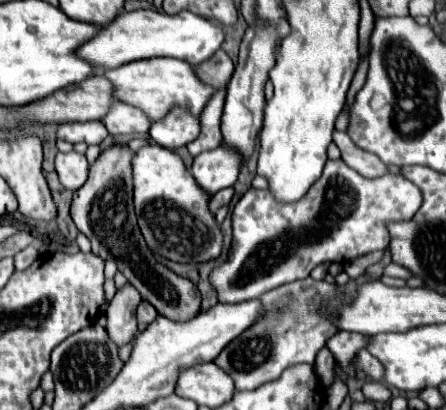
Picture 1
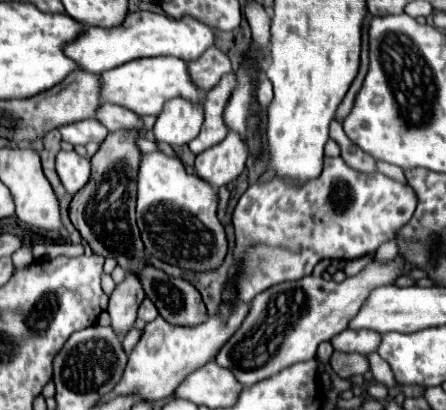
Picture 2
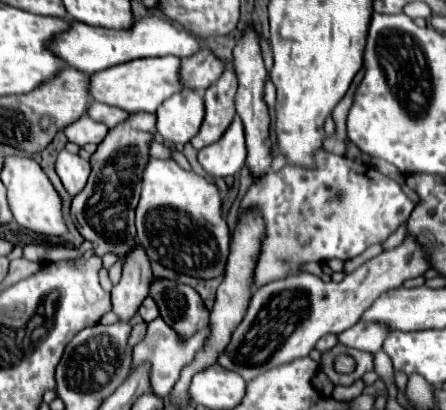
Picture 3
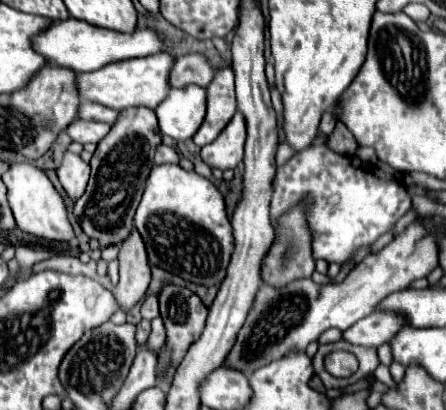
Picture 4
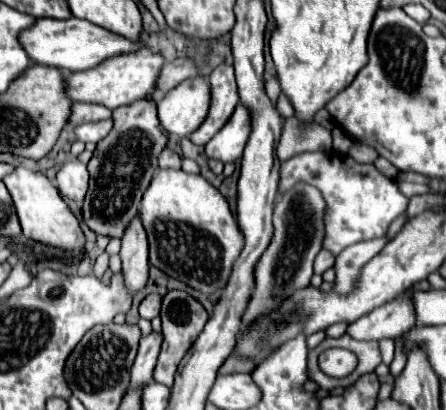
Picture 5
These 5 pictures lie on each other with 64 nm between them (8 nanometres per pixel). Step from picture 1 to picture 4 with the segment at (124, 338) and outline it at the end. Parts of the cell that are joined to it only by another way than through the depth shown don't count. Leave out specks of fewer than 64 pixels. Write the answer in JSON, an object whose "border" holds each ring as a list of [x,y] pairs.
{"border":[[[130,232],[128,240],[120,244],[120,282],[114,286],[114,296],[120,302],[122,310],[130,310],[148,290],[150,284],[150,266],[148,256],[144,248],[142,236],[136,232]]]}

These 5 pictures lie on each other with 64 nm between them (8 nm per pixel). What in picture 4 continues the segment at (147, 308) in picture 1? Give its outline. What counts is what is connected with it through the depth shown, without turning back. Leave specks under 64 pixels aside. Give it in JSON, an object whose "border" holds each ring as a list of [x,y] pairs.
{"border":[[[154,294],[148,296],[148,298],[144,300],[140,312],[142,312],[142,318],[146,318],[146,320],[156,318],[156,316],[158,316],[158,296],[154,296]]]}

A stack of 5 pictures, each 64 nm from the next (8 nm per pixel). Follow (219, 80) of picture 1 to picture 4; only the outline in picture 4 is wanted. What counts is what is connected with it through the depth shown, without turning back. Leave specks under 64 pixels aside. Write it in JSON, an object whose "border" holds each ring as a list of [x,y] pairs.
{"border":[[[186,54],[176,58],[176,64],[172,66],[172,76],[168,76],[168,84],[172,84],[172,88],[188,84],[208,86],[212,76],[214,70],[210,68],[208,60],[202,54]]]}

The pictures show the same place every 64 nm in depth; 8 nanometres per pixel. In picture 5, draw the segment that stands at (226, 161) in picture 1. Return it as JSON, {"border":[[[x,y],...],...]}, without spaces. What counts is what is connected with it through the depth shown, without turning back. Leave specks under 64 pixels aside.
{"border":[[[238,104],[230,120],[206,144],[206,156],[222,162],[240,160],[250,130],[252,130],[252,116],[248,116],[248,108],[244,108],[244,104]]]}

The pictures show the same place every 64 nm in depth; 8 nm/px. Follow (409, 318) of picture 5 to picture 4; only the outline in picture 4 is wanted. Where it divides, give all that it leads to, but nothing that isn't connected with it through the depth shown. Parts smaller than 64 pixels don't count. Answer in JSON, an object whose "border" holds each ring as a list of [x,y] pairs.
{"border":[[[372,312],[370,316],[358,320],[348,330],[344,330],[344,340],[358,344],[358,346],[380,346],[392,336],[396,336],[396,330],[404,328],[396,316],[388,316],[388,312]]]}

